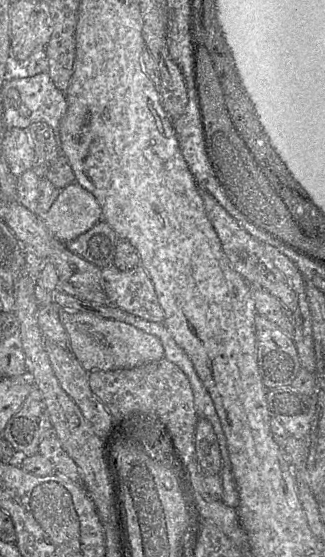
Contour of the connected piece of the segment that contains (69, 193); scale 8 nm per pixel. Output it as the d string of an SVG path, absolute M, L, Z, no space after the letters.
M72 183L60 190L52 207L40 218L52 236L67 243L101 221L102 209L92 193Z

